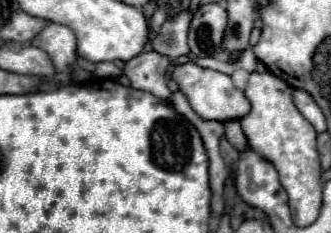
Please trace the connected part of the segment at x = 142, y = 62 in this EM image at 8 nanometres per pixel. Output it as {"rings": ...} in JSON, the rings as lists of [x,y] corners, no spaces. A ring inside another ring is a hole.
{"rings":[[[142,52],[128,60],[124,74],[130,78],[134,88],[152,92],[160,100],[168,100],[172,94],[166,84],[166,70],[170,62],[172,60],[160,52]]]}

